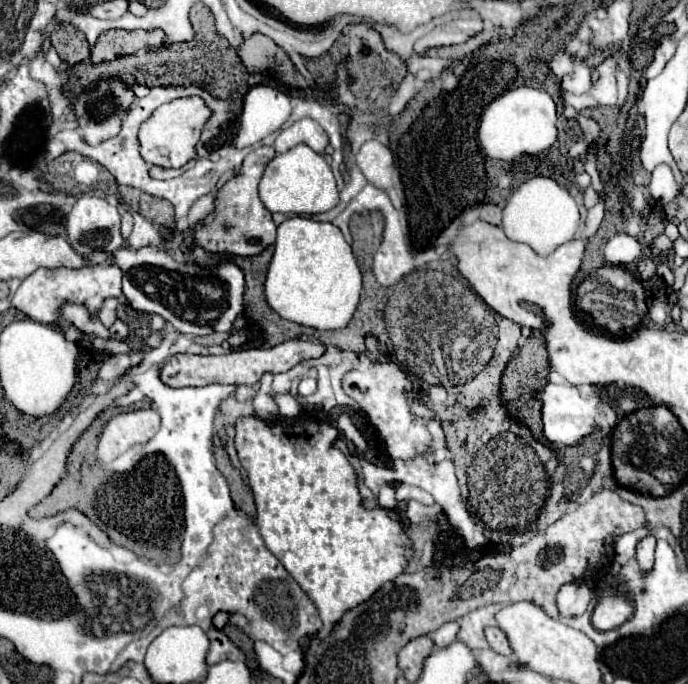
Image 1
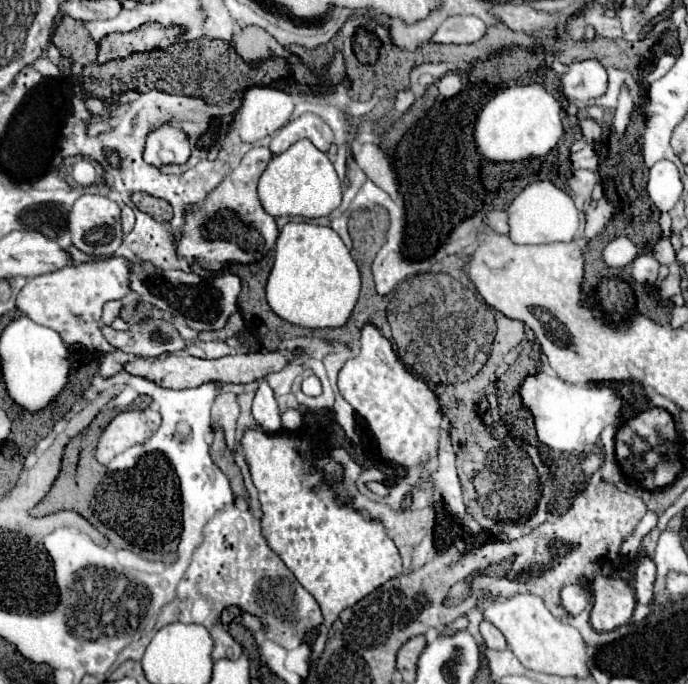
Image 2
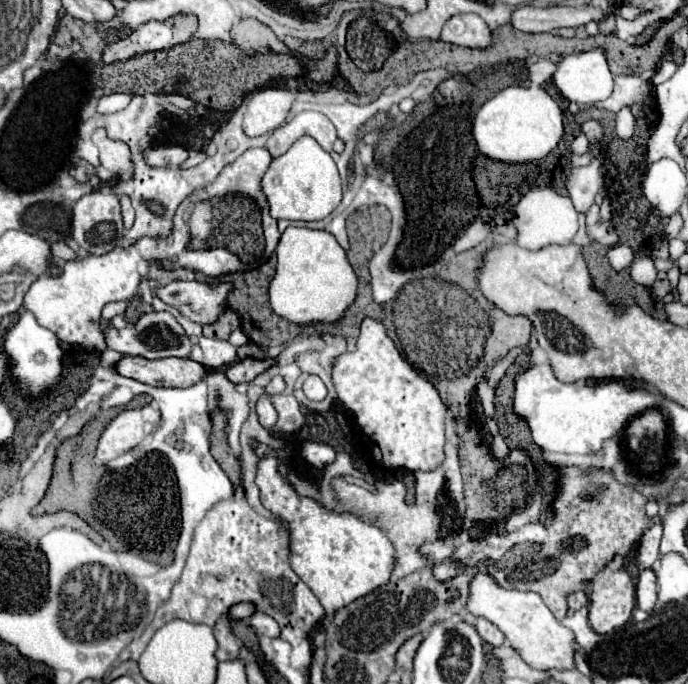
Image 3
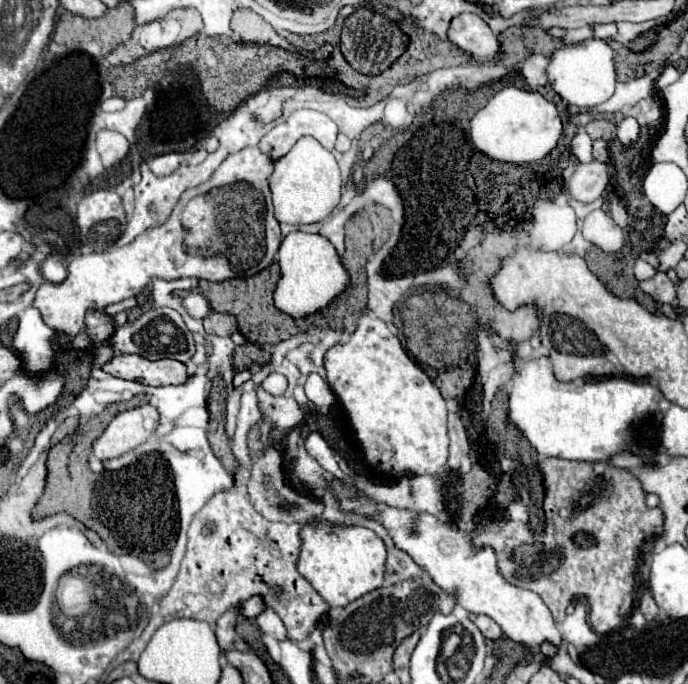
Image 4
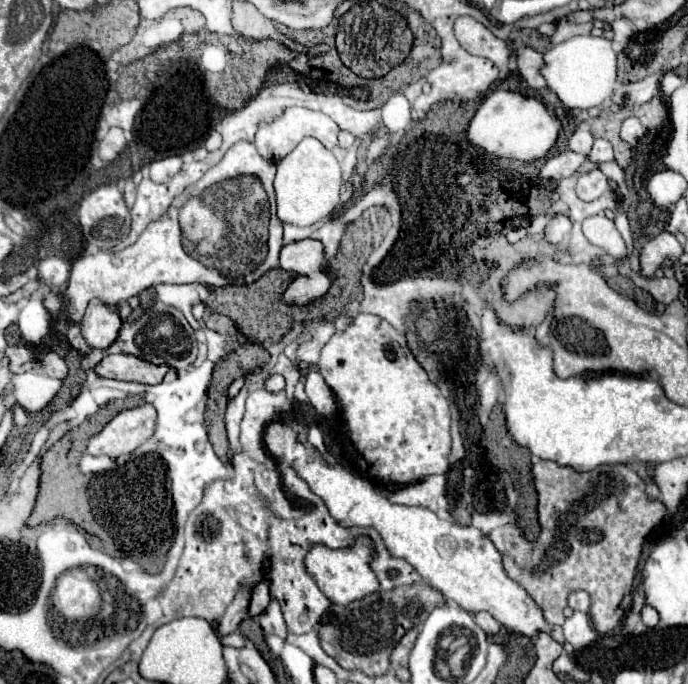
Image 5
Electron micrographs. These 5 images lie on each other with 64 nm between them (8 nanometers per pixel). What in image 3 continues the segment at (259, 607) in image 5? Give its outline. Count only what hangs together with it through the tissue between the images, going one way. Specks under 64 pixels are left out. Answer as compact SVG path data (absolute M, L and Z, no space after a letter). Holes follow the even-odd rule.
M244 602L244 604L236 604L236 606L232 606L230 608L230 618L234 618L234 620L244 620L244 618L250 618L252 614L254 614L254 606L250 606L250 602Z

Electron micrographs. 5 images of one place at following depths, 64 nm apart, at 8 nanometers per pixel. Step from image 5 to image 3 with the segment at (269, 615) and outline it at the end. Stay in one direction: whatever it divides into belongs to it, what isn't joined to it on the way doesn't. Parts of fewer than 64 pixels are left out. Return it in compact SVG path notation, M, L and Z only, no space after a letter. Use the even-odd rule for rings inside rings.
M256 612L250 616L250 624L254 626L254 630L258 634L264 634L264 636L272 636L272 638L278 638L280 636L280 626L278 622L274 622L274 618L270 618L268 614L262 614L262 612Z

